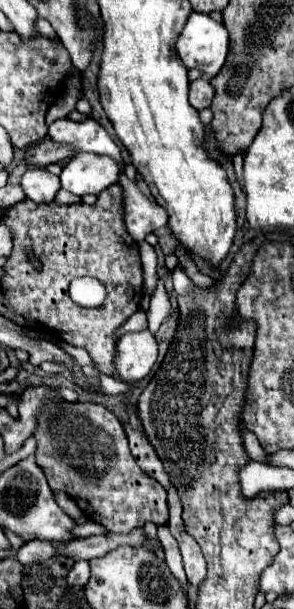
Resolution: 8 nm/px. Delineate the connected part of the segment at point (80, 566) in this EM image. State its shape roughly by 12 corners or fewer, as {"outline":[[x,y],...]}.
{"outline":[[77,560],[67,576],[73,588],[85,586],[91,576],[89,562]]}

